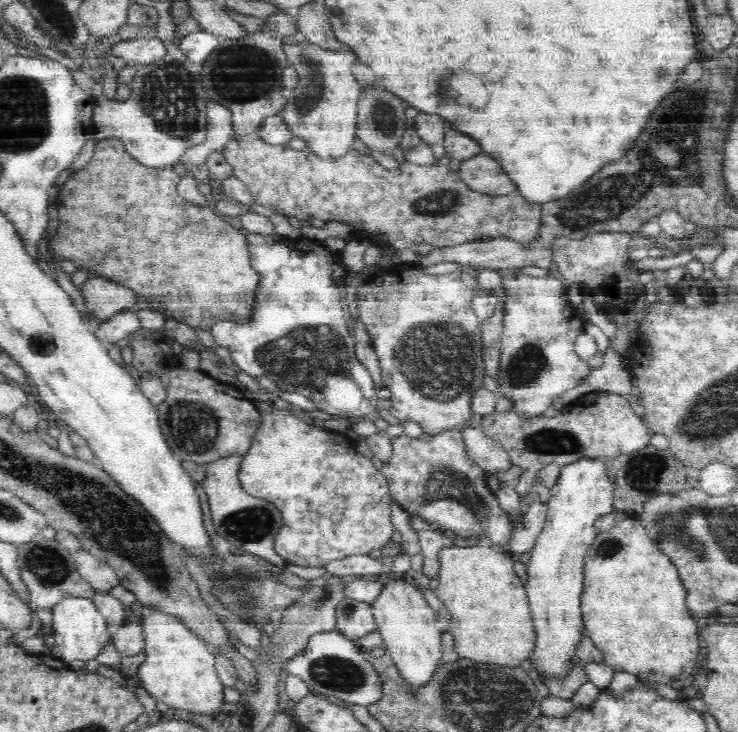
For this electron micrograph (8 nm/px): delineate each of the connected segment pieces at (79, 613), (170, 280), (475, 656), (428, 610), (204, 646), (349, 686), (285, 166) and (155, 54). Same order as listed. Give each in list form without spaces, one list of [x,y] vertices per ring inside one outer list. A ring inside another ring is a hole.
[[[68,597],[51,608],[52,632],[55,645],[49,654],[66,663],[72,660],[88,662],[96,658],[100,649],[111,643],[110,626],[90,598]]]
[[[120,139],[98,141],[91,160],[83,168],[72,171],[67,180],[59,186],[59,193],[55,202],[57,210],[57,218],[55,219],[57,223],[55,225],[57,225],[57,229],[56,234],[48,244],[52,246],[54,252],[60,252],[58,256],[74,262],[74,265],[80,270],[87,270],[92,274],[92,277],[124,286],[139,296],[139,299],[154,298],[154,302],[158,302],[158,312],[166,318],[175,319],[187,326],[201,328],[202,330],[210,330],[212,326],[216,326],[216,322],[230,321],[242,324],[250,322],[252,320],[252,304],[254,304],[256,288],[260,284],[260,275],[250,266],[248,242],[238,232],[238,229],[230,226],[228,222],[224,224],[224,220],[220,216],[216,216],[214,207],[197,207],[184,200],[177,190],[179,178],[171,167],[164,169],[152,168],[138,162],[131,154],[128,154]]]
[[[459,542],[457,545],[442,548],[437,557],[440,568],[435,593],[456,620],[452,634],[456,638],[456,652],[460,654],[460,658],[509,667],[522,664],[534,652],[536,631],[525,586],[514,571],[513,556],[508,552],[499,553],[487,543]],[[500,608],[502,636],[496,634],[492,628],[500,626],[500,616],[492,620],[494,612],[500,614]]]
[[[402,580],[388,582],[388,586],[382,588],[380,596],[372,602],[372,608],[385,650],[391,655],[399,674],[402,674],[403,682],[410,687],[424,686],[436,672],[438,664],[443,662],[442,633],[436,629],[434,622],[437,612],[428,605],[420,590]]]
[[[151,610],[146,611],[141,619],[145,636],[143,652],[146,659],[138,667],[137,676],[143,688],[165,705],[187,710],[194,716],[212,715],[220,708],[226,709],[223,702],[223,683],[215,669],[215,655],[207,642],[172,614]]]
[[[340,631],[321,632],[310,637],[303,653],[293,656],[284,668],[290,675],[298,676],[308,686],[310,692],[336,698],[343,705],[374,705],[383,696],[383,680],[371,662],[368,662],[364,650]]]
[[[257,133],[235,134],[221,150],[225,161],[232,167],[233,176],[248,187],[255,202],[278,214],[295,216],[299,221],[318,218],[326,223],[336,220],[351,224],[355,228],[355,235],[360,239],[370,236],[368,240],[380,249],[411,249],[418,244],[431,244],[435,248],[452,247],[499,237],[510,238],[526,246],[540,238],[541,204],[526,201],[517,190],[500,195],[474,191],[458,172],[449,169],[445,160],[437,161],[432,166],[404,164],[398,168],[398,172],[388,172],[380,168],[374,158],[362,156],[356,150],[338,160],[320,160],[312,152],[294,152],[286,145],[268,144]]]
[[[140,37],[126,39],[125,42],[117,43],[109,51],[109,56],[120,57],[128,65],[141,66],[159,61],[166,56],[166,46],[162,41],[154,37]]]

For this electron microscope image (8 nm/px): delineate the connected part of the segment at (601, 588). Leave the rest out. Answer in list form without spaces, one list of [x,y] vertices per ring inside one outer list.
[[[616,512],[615,519],[616,523],[614,526],[608,531],[598,534],[592,546],[590,546],[588,552],[585,554],[583,568],[584,588],[581,596],[581,613],[583,614],[583,623],[585,624],[584,630],[586,631],[586,635],[596,645],[596,648],[603,654],[603,663],[615,669],[616,673],[634,673],[642,683],[666,685],[680,691],[692,682],[692,671],[694,670],[694,666],[696,666],[696,662],[698,662],[698,648],[700,648],[698,646],[698,626],[696,626],[696,620],[690,616],[690,612],[688,612],[688,608],[684,604],[687,590],[682,586],[683,581],[679,577],[679,570],[675,563],[648,537],[638,517]]]

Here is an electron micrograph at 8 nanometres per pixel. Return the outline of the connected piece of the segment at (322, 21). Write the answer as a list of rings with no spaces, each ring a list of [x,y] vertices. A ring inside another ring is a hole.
[[[316,2],[304,4],[295,13],[298,15],[297,24],[303,40],[322,47],[324,50],[344,48],[344,44],[340,44],[334,38],[335,34],[332,34],[332,30],[330,30],[322,4],[316,4]]]

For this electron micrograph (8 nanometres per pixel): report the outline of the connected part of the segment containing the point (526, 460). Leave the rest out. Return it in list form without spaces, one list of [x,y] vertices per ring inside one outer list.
[[[605,391],[578,399],[568,409],[551,418],[543,415],[524,417],[514,410],[505,413],[494,411],[477,418],[477,424],[486,436],[493,438],[508,453],[514,466],[522,468],[522,474],[513,482],[521,498],[527,495],[544,465],[554,463],[566,466],[581,458],[630,454],[647,447],[652,437],[648,424],[632,411],[628,400]]]

